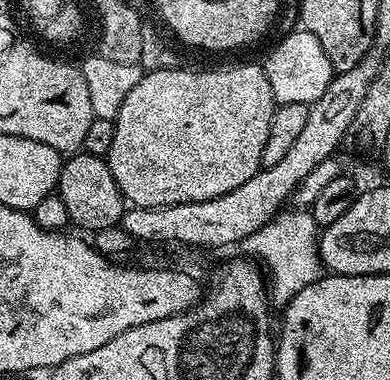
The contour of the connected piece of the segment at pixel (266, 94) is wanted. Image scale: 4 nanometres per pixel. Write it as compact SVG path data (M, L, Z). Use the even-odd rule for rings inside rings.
M257 62L243 63L240 67L223 67L220 71L182 71L181 68L182 66L176 65L148 70L141 77L141 81L133 85L129 97L125 97L115 118L113 145L109 145L109 153L105 158L113 173L113 181L117 181L124 200L132 207L164 207L181 205L189 201L209 201L213 197L233 193L237 185L245 185L245 181L249 181L249 177L256 175L263 167L261 152L265 149L265 141L269 137L269 121L273 121L277 104L273 97L273 89L269 89L269 81L262 66Z

